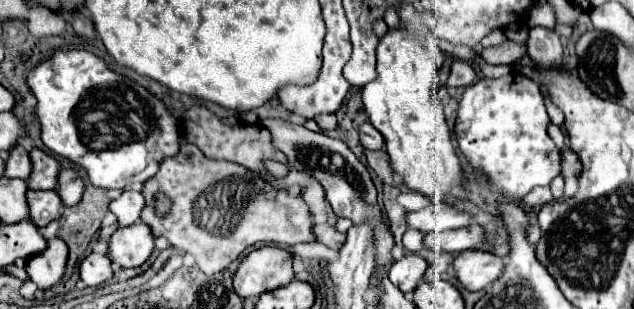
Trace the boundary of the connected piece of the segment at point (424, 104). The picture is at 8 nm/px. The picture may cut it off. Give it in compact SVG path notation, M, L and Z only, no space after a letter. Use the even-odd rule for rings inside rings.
M390 28L388 34L380 38L376 56L378 76L362 88L366 114L384 136L390 164L394 172L404 176L404 184L426 194L432 202L436 202L436 198L442 200L452 186L460 184L464 174L450 140L450 128L444 120L442 106L434 96L440 70L434 52L420 46L412 32Z

